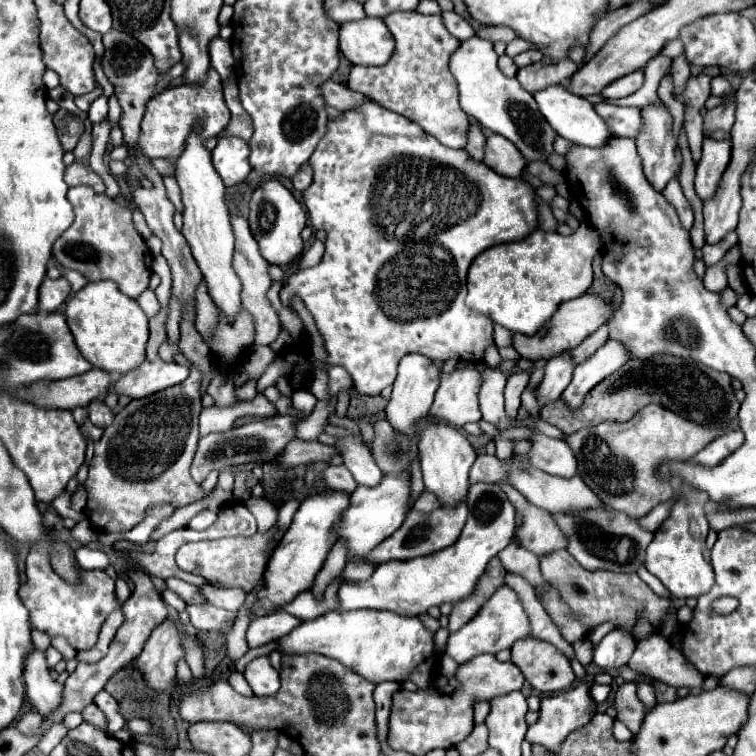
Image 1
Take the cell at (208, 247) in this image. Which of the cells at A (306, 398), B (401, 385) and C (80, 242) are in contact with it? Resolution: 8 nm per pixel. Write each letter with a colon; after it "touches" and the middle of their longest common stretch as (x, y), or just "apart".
A: apart
B: apart
C: apart

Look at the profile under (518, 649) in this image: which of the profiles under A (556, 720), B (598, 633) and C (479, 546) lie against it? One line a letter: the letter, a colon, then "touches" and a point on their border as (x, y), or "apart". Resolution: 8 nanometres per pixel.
A: touches (557, 692)
B: apart
C: apart

